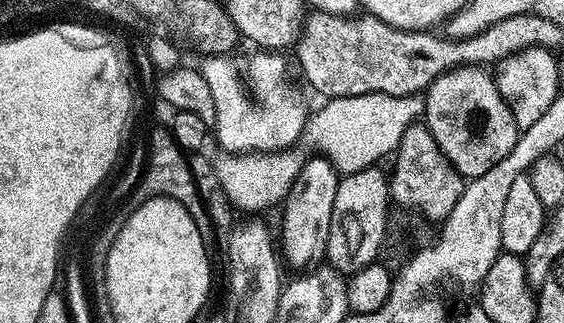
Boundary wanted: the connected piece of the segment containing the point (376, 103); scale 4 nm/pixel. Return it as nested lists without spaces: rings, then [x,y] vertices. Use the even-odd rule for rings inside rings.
[[[382,92],[359,94],[347,98],[329,98],[317,113],[310,115],[305,121],[303,133],[304,143],[314,148],[333,163],[333,167],[341,174],[352,174],[372,168],[386,156],[392,157],[403,138],[403,130],[411,126],[424,113],[424,95],[392,96]]]

